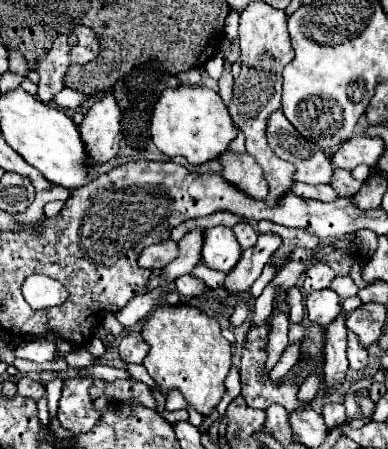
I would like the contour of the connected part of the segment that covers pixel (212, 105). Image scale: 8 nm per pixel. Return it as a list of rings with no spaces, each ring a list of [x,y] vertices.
[[[180,85],[176,89],[164,89],[158,103],[154,105],[150,135],[154,145],[166,157],[184,155],[192,165],[200,165],[208,159],[220,157],[236,137],[236,129],[224,101],[214,89]]]

